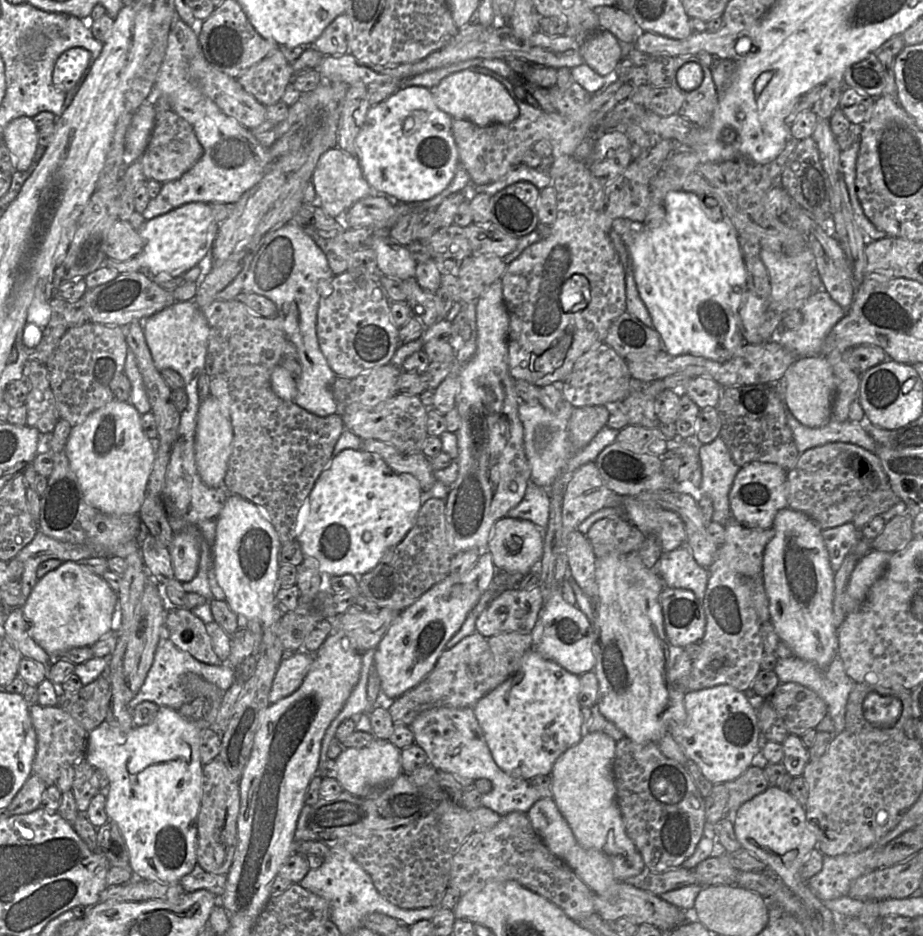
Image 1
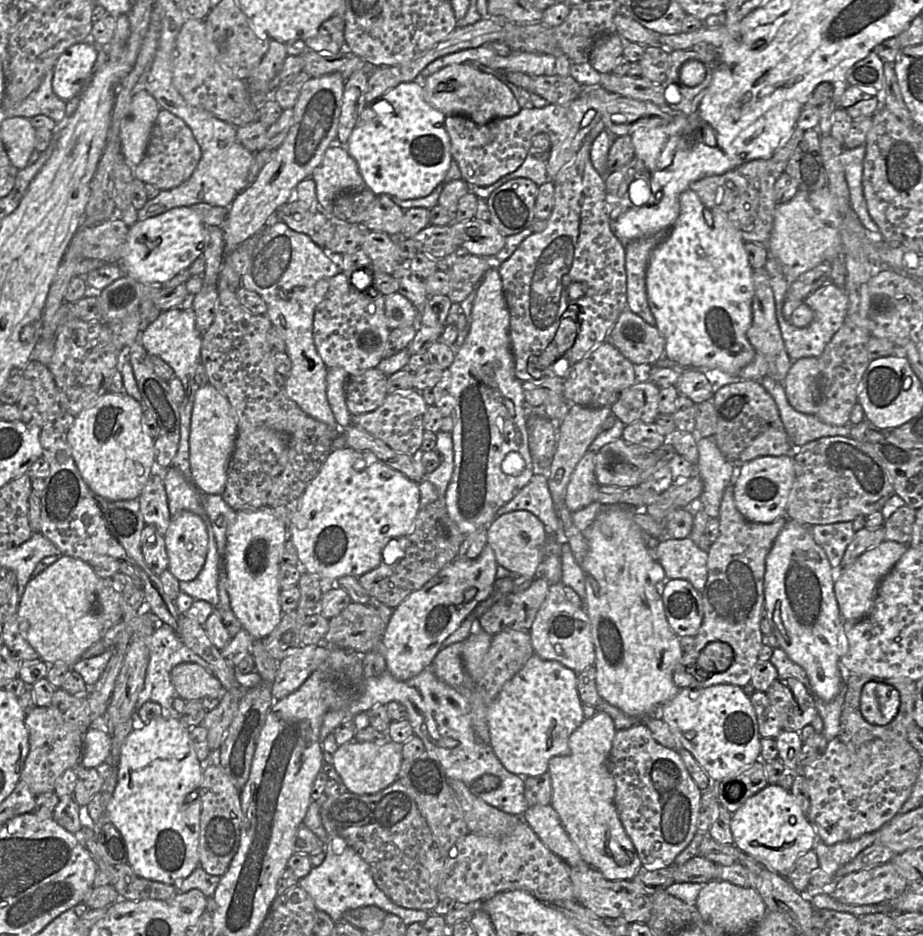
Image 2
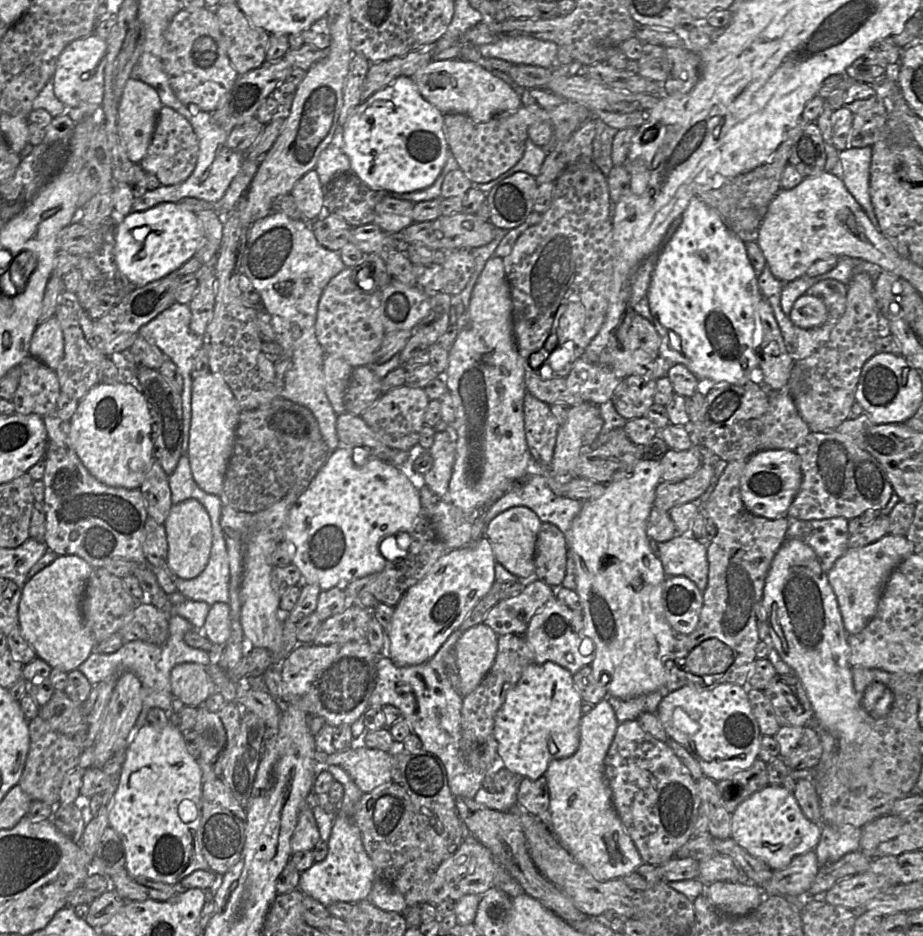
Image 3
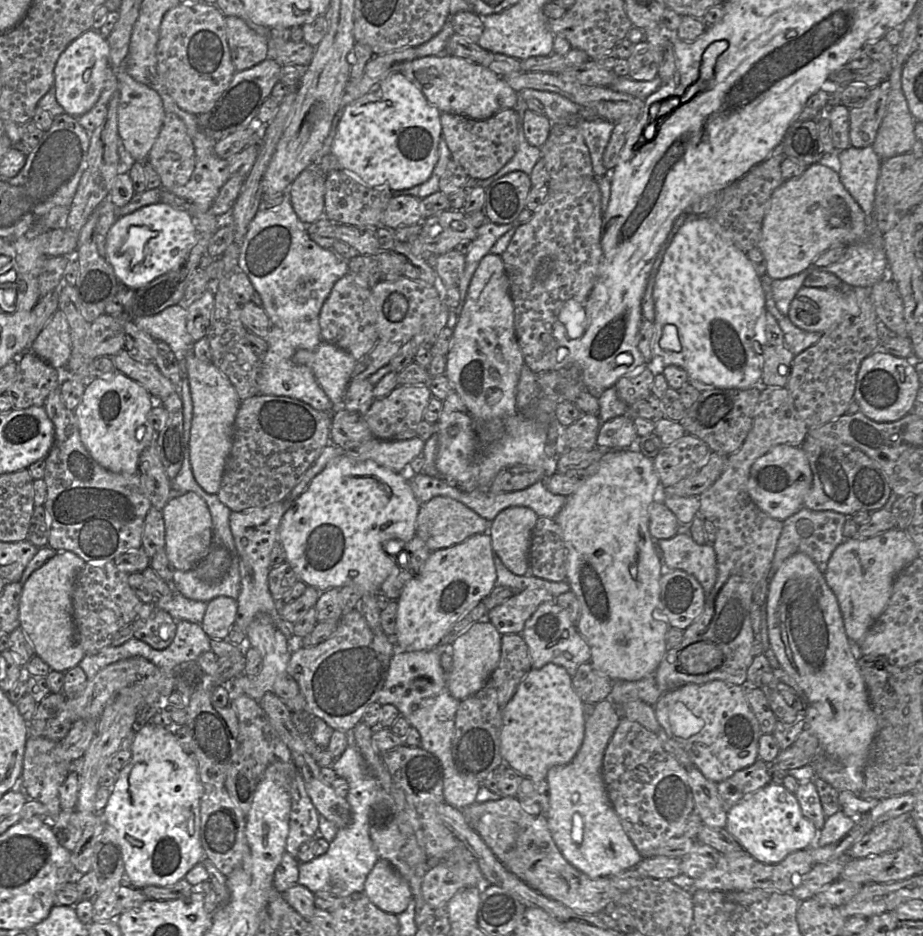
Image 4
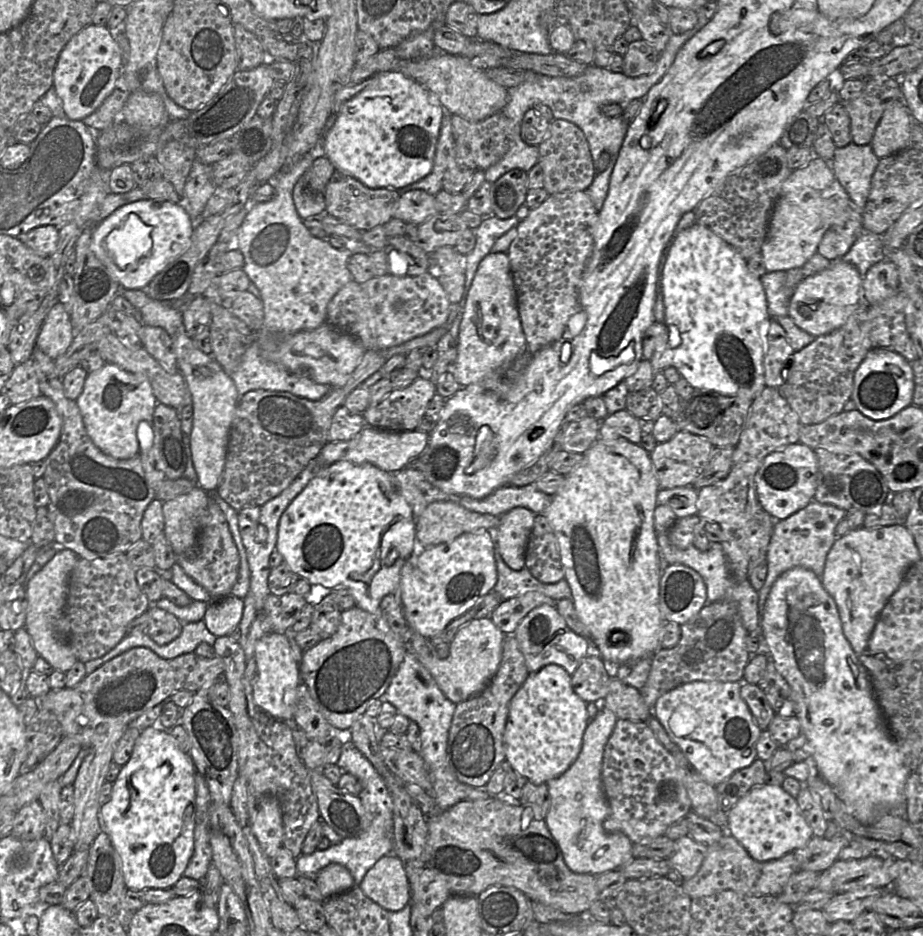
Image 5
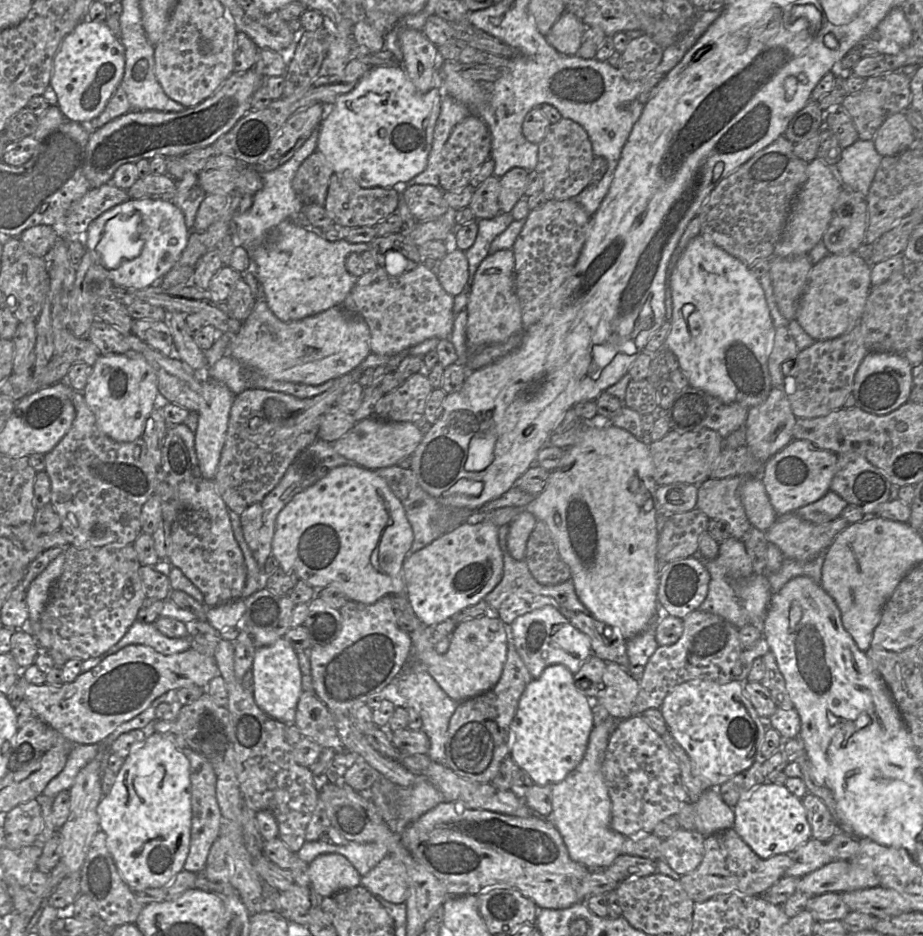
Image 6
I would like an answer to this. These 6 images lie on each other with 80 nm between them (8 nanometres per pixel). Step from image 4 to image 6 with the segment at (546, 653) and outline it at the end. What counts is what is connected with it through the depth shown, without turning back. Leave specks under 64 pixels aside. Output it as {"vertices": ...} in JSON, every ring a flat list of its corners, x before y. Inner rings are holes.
{"vertices":[[545,606,516,618,508,630,532,679,540,677,545,668,556,664,565,666,574,675,593,654,589,637,576,629,553,606]]}

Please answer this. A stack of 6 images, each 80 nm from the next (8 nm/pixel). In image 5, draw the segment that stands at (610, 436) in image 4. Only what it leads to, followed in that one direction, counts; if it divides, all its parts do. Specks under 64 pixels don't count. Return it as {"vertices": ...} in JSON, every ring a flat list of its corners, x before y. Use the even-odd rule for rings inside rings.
{"vertices":[[627,409,608,415,600,422,599,440,613,441,624,438,633,444,639,444,642,436,639,420]]}

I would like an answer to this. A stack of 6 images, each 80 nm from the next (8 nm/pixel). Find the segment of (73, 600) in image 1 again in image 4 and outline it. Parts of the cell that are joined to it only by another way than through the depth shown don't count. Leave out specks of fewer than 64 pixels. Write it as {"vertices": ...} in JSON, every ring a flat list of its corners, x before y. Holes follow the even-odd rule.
{"vertices":[[58,551,34,571,23,585,20,600,20,628,32,644,35,655,50,668,66,672,79,665,86,653,77,641,73,620,72,592,75,577,86,562,71,551]]}

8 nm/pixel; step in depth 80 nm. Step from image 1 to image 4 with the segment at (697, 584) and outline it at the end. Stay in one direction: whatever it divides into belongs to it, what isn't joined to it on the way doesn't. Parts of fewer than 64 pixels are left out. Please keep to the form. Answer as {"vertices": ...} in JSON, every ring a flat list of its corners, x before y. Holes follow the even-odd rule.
{"vertices":[[689,527,681,528,674,537,670,539,655,540,660,551,658,555,661,558,665,570,683,570,693,575,701,584,705,598,712,590,717,580,717,560,713,544,697,544,690,535]]}

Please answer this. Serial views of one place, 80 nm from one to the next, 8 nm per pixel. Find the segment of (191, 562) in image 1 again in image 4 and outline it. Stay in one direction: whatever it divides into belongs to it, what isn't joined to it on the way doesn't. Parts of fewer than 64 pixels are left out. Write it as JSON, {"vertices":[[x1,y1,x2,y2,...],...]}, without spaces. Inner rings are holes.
{"vertices":[[195,492,172,498,162,510,165,550,176,570,190,571,203,560,213,546,213,523,206,502]]}

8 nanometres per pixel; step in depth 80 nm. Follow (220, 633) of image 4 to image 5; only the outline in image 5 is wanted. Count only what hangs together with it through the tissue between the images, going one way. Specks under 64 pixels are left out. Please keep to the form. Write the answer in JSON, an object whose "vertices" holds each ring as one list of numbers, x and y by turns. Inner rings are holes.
{"vertices":[[231,595,211,601,207,606,203,621,207,629,216,637,227,636,234,629,238,629,243,607,243,599]]}

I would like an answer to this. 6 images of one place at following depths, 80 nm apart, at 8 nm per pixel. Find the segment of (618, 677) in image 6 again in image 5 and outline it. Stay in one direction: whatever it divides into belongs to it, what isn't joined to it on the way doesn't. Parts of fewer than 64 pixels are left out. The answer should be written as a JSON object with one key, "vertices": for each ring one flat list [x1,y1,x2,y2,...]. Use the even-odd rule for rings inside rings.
{"vertices":[[610,677,609,691,601,705,610,709,617,719,646,722,652,715,639,690]]}

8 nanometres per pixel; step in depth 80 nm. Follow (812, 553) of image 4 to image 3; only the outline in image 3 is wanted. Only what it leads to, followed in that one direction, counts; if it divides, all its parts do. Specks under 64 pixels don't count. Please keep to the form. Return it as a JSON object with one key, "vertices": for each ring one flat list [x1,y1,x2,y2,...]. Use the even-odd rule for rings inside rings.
{"vertices":[[833,517,822,520,789,519,785,539,798,539,809,545,828,573,847,550,850,534,848,520]]}

